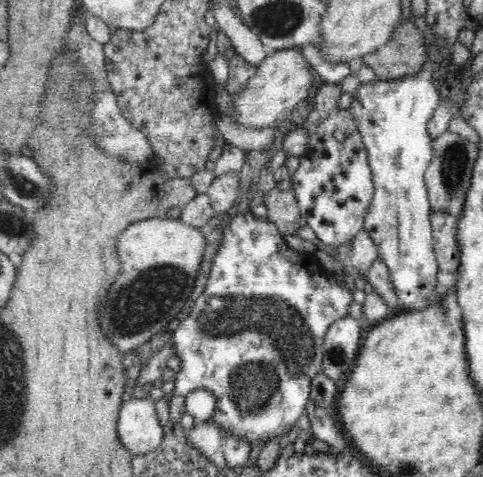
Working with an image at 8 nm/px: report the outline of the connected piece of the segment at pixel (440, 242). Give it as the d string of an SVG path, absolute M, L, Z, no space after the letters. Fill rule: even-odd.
M430 211L430 225L433 231L434 253L439 271L454 273L460 267L456 221L449 213Z

